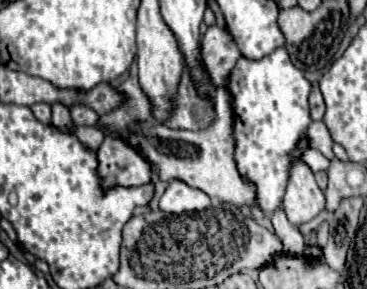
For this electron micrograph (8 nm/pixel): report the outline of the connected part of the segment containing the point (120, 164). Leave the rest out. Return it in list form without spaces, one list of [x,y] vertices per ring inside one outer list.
[[[118,134],[106,138],[98,148],[98,178],[104,190],[110,188],[136,188],[150,182],[152,168],[134,152],[134,148],[126,148]]]

